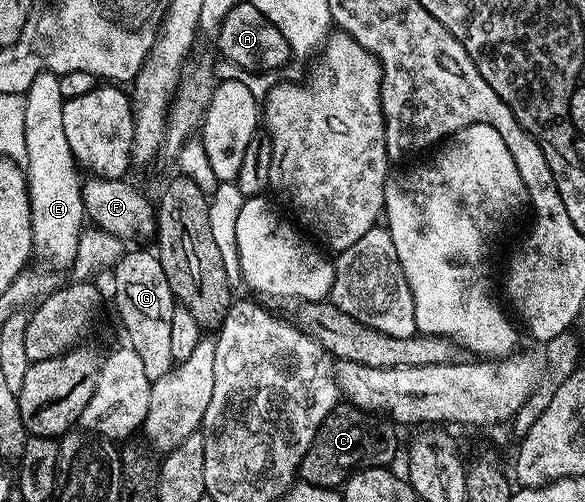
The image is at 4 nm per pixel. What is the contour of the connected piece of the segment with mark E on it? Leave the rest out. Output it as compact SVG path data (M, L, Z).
M50 72L42 73L34 73L31 88L27 88L24 95L26 156L23 169L29 184L33 248L38 259L41 257L53 266L69 268L77 255L79 240L87 222L81 195L83 180L79 175L77 160L71 152L71 144L67 144L67 132L63 132L65 98L59 92L59 77Z

